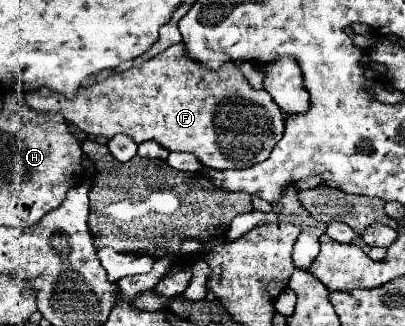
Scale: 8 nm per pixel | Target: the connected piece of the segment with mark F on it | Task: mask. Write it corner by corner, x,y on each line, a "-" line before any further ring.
184,43
170,45
168,49
144,61
142,65
122,73
114,73
102,83
78,89
72,101
66,101
64,97
48,89
28,91
24,93
24,101
34,111
60,113
68,123
74,123
84,133
106,137
106,139
118,133
126,133
136,143
154,139
164,149
192,153
198,157
202,165
218,171
246,169
264,161
284,131
284,113
266,91
254,91
234,63
226,63
218,71
200,67
198,63
194,63
184,55

